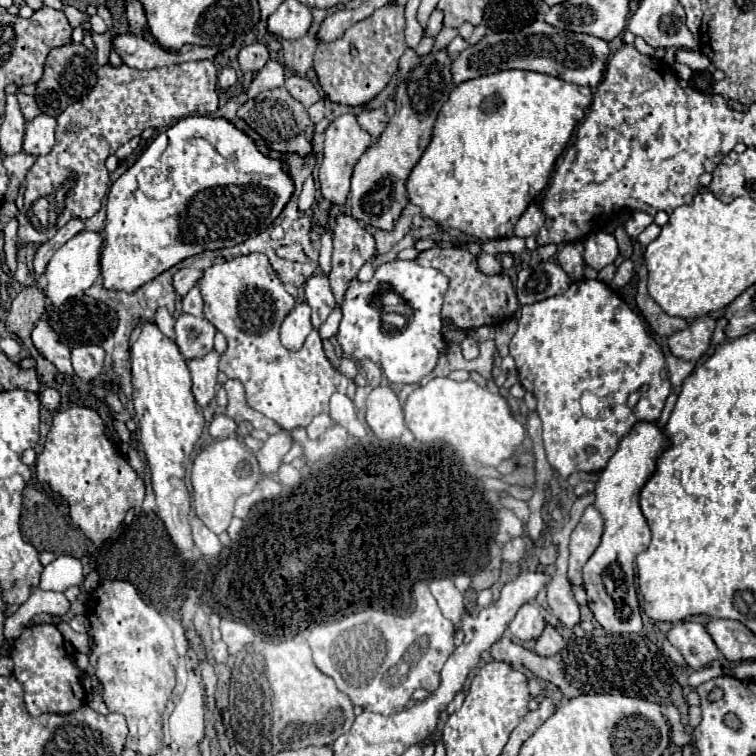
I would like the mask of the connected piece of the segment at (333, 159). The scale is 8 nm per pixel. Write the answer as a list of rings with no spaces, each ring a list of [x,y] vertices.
[[[352,113],[340,115],[328,125],[326,139],[324,139],[324,159],[322,159],[322,165],[320,165],[320,171],[318,171],[320,191],[322,191],[324,199],[328,199],[330,203],[338,203],[338,205],[342,205],[346,201],[348,191],[350,191],[352,169],[354,169],[356,161],[360,159],[360,155],[370,145],[372,145],[372,135],[358,125],[356,115],[352,115]]]

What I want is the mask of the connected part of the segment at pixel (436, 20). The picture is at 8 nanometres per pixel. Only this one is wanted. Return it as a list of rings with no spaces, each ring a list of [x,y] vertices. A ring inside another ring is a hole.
[[[432,11],[430,19],[428,19],[428,25],[424,27],[424,35],[434,39],[440,33],[440,29],[442,29],[442,15],[440,15],[440,11]]]

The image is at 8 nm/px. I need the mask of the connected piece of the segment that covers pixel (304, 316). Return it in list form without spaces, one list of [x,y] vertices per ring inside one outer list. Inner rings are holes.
[[[296,303],[296,307],[286,315],[286,319],[282,323],[280,341],[284,347],[296,351],[302,347],[302,343],[310,331],[312,331],[310,307],[308,307],[308,303]]]

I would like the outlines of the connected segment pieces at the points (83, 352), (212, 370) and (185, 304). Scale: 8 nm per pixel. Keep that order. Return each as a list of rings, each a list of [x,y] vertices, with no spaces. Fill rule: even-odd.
[[[80,345],[72,349],[74,373],[84,381],[94,381],[104,363],[104,349],[100,345]]]
[[[210,351],[204,357],[196,357],[188,363],[192,373],[192,393],[196,397],[198,407],[206,407],[216,395],[216,375],[218,375],[220,355]]]
[[[192,287],[192,289],[184,295],[184,299],[182,299],[182,311],[200,317],[200,315],[202,315],[202,307],[204,307],[204,301],[202,301],[200,289],[198,289],[198,287]]]

